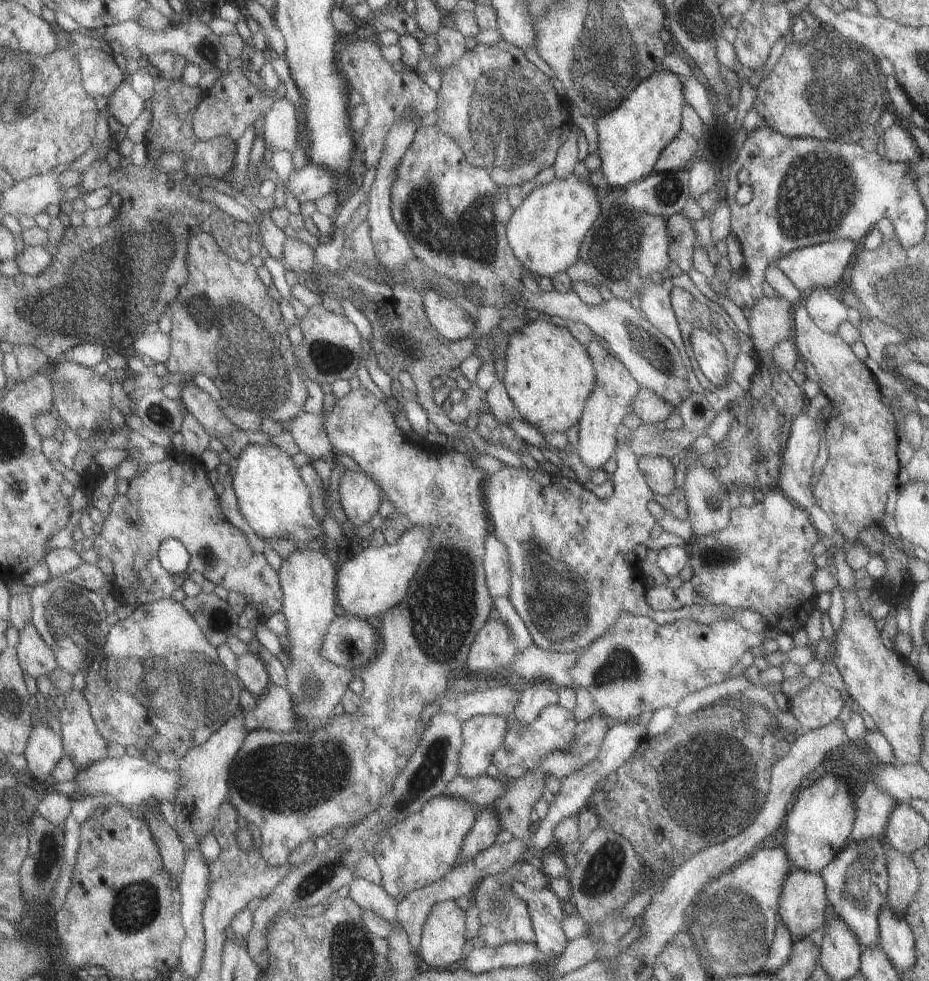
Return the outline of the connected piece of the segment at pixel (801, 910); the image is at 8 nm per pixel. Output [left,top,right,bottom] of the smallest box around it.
[777,870,828,943]

